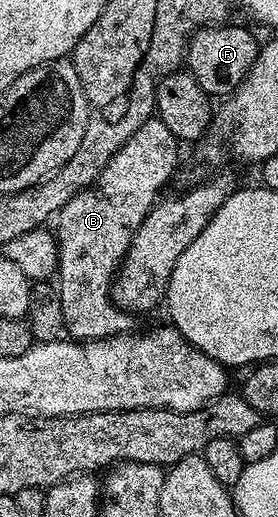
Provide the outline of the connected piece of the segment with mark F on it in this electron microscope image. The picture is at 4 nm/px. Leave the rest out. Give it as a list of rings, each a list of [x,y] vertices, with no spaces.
[[[233,24],[207,25],[204,29],[198,29],[189,39],[188,72],[192,73],[205,93],[217,99],[224,99],[237,90],[257,58],[259,41],[256,41],[243,26]]]

